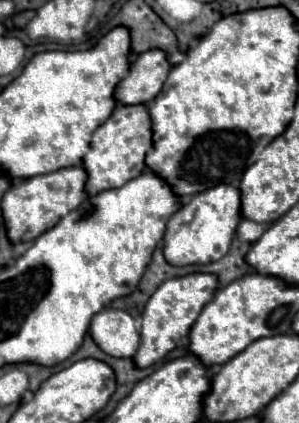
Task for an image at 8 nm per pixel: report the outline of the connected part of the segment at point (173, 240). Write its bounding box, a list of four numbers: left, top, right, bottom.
[163,185,241,265]

